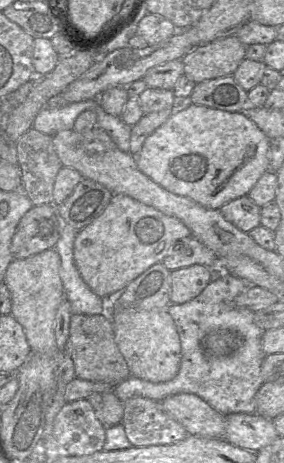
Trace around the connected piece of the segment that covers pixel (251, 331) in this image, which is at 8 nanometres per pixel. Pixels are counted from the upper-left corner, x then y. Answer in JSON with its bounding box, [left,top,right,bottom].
[114,273,266,415]

